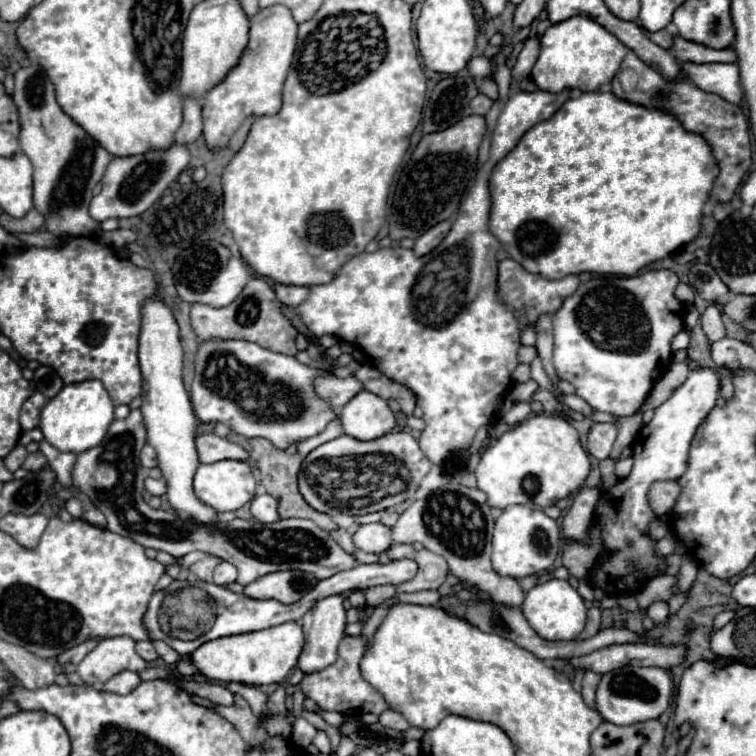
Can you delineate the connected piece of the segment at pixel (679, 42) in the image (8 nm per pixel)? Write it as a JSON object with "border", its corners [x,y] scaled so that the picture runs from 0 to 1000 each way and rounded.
{"border":[[[899,48],[892,50],[892,63],[894,63],[894,77],[899,82],[910,79],[910,82],[929,85],[929,82],[974,82],[976,79],[968,61],[947,66],[947,63],[929,61],[923,56],[910,56],[910,53],[899,50]]]}

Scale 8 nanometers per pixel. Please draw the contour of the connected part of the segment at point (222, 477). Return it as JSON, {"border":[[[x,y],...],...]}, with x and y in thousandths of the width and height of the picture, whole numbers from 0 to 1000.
{"border":[[[294,608],[265,614],[257,630],[259,656],[278,672],[291,677],[312,677],[339,656],[339,635],[328,611]]]}

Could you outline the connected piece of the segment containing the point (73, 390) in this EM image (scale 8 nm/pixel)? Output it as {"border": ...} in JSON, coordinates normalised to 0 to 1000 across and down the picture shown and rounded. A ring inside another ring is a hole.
{"border":[[[114,503],[103,508],[87,508],[71,526],[63,529],[53,545],[53,569],[58,574],[58,582],[79,598],[106,601],[130,590],[148,556],[151,537],[140,521],[140,513],[130,503]]]}

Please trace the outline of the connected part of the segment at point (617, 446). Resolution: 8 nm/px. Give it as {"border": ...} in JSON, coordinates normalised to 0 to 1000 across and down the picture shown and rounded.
{"border":[[[839,548],[839,550],[820,553],[820,558],[815,563],[817,563],[817,579],[815,579],[810,601],[807,601],[810,608],[820,608],[823,595],[839,585],[839,579],[844,577],[844,569],[849,566],[849,550]]]}

